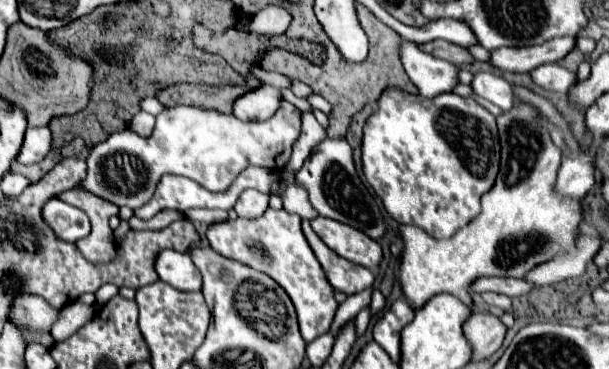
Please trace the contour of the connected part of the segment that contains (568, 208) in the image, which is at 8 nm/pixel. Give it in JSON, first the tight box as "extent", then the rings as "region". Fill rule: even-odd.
{"extent":[399,101,583,307],"region":[[[515,101],[515,105],[501,113],[497,117],[497,129],[499,129],[499,143],[501,143],[501,165],[495,179],[495,185],[481,197],[483,211],[477,219],[469,221],[463,229],[459,229],[449,239],[435,239],[429,233],[425,233],[421,227],[403,225],[401,237],[403,237],[403,257],[399,263],[399,285],[405,293],[405,297],[415,305],[423,307],[431,297],[439,293],[451,293],[465,301],[465,305],[471,305],[469,297],[469,285],[477,277],[517,277],[521,279],[529,269],[551,261],[557,253],[569,251],[577,237],[577,227],[583,219],[583,207],[577,199],[559,197],[555,191],[555,179],[561,165],[561,149],[553,143],[549,131],[539,121],[539,109],[525,101]]]}

